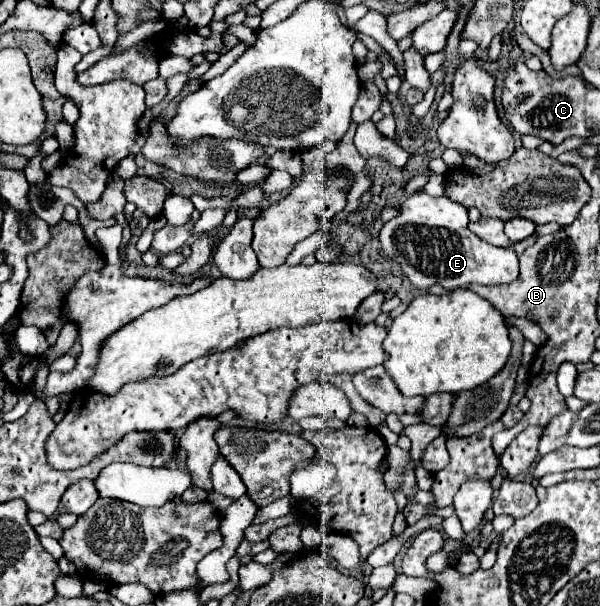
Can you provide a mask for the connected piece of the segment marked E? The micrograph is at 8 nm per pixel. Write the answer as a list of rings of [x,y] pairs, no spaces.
[[[417,192],[409,196],[401,204],[399,216],[383,224],[379,232],[379,244],[381,244],[381,256],[389,260],[393,266],[399,266],[401,272],[419,290],[429,290],[435,284],[441,284],[445,290],[465,288],[467,284],[473,284],[473,282],[483,284],[483,286],[493,286],[493,284],[513,282],[519,274],[519,262],[517,262],[517,254],[513,252],[513,248],[491,246],[485,240],[481,240],[477,234],[473,234],[469,230],[467,208],[449,200],[447,196],[435,198],[435,196],[429,196],[427,192]]]

